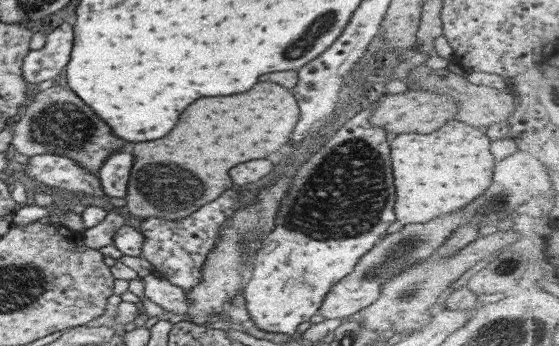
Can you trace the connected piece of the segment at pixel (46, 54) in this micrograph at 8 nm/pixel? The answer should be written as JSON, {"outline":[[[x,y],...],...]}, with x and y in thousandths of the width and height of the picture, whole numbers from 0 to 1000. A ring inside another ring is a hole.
{"outline":[[[106,69],[95,92],[79,110],[79,127],[68,145],[54,145],[39,173],[38,214],[48,240],[68,246],[106,214],[127,150],[131,81],[123,69]]]}

